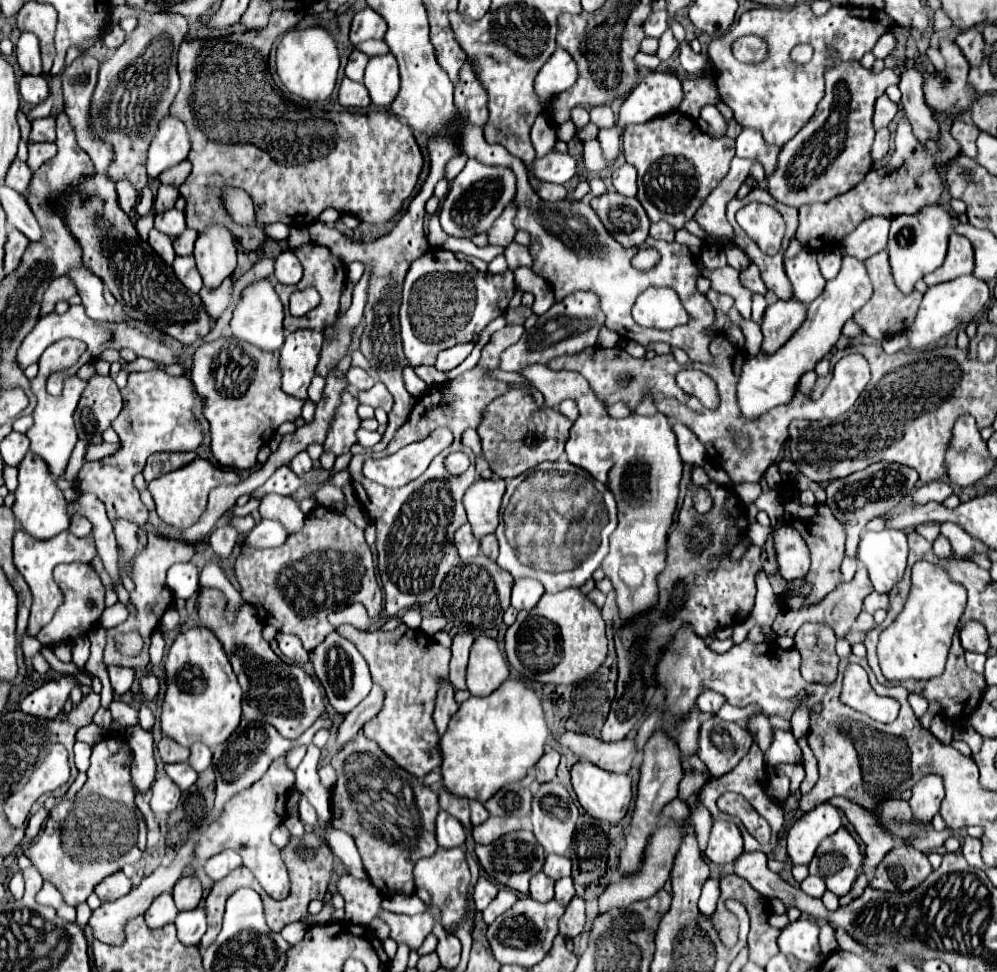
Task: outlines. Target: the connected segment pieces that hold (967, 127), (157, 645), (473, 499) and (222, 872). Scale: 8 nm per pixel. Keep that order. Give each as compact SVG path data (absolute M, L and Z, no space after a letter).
M954 120L952 128L950 128L950 134L956 136L956 140L960 142L960 148L962 148L962 152L966 156L976 158L976 138L978 138L980 130L976 130L974 124L966 124L962 120Z
M154 632L151 637L152 646L150 646L150 662L152 666L160 664L164 658L164 638L160 632Z
M478 480L464 494L464 508L476 538L492 534L498 526L498 510L504 496L504 480Z
M224 850L224 852L216 854L216 856L212 856L212 858L206 862L204 870L206 870L208 878L216 882L216 880L222 880L224 876L228 876L228 874L230 874L232 870L236 870L238 866L242 866L240 854L236 854L236 852L232 852L232 850Z

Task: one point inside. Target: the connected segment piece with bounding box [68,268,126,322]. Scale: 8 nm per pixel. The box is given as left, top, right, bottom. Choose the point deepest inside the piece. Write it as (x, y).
(89, 286)

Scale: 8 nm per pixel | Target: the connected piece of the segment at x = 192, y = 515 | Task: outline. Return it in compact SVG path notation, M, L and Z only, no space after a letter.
M196 458L192 460L188 466L182 466L170 474L166 474L164 478L158 478L154 482L148 484L148 490L156 502L156 512L158 516L178 528L178 530L184 530L188 526L192 526L200 514L204 512L206 508L206 502L208 502L208 492L220 484L238 484L240 482L240 476L234 472L234 470L222 470L220 466L204 460L204 458Z

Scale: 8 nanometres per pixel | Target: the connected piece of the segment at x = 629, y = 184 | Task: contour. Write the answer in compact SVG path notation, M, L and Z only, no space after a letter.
M622 164L612 172L612 184L616 192L624 196L636 196L636 168L630 164Z

